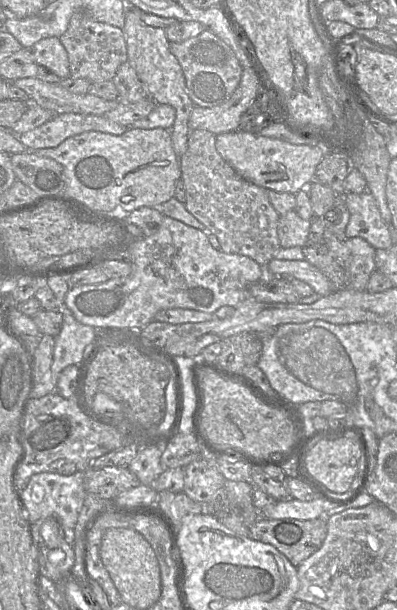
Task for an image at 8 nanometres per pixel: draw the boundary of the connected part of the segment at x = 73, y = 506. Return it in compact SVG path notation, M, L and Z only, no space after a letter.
M79 471L69 476L50 472L33 475L27 487L19 494L19 500L24 504L29 516L29 524L36 523L40 528L46 518L56 518L64 540L74 548L75 526L86 496L85 474L85 471Z

